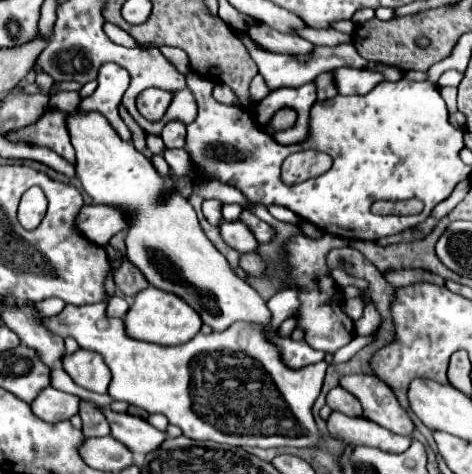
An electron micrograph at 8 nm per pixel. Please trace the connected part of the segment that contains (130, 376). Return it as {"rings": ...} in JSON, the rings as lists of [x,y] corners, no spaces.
{"rings":[[[112,271],[108,273],[104,287],[106,287],[104,301],[96,305],[82,305],[82,307],[66,305],[66,309],[60,315],[50,317],[44,323],[60,337],[74,337],[80,347],[98,351],[104,357],[106,365],[112,371],[112,381],[108,385],[108,393],[112,399],[126,401],[130,405],[146,409],[148,413],[162,413],[168,417],[172,425],[178,425],[186,437],[198,441],[208,439],[234,447],[262,447],[262,449],[318,447],[322,443],[322,435],[316,427],[310,409],[322,389],[324,371],[326,371],[324,361],[292,371],[280,361],[280,353],[266,339],[264,329],[260,325],[248,325],[248,323],[234,323],[222,333],[216,331],[210,335],[198,333],[188,343],[174,345],[174,347],[132,339],[126,333],[126,325],[122,319],[106,315],[106,305],[114,295]]]}

